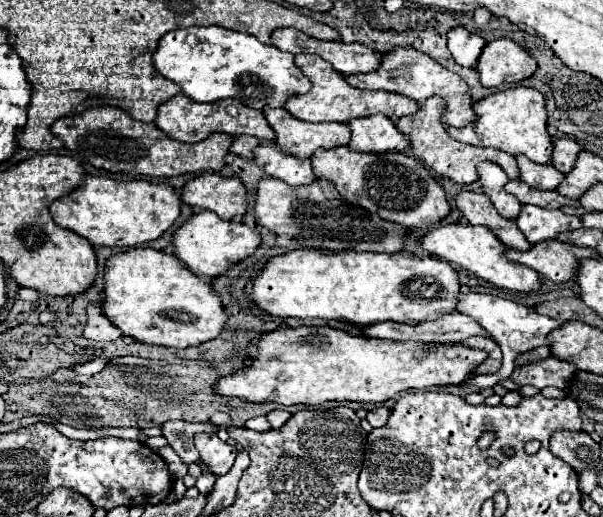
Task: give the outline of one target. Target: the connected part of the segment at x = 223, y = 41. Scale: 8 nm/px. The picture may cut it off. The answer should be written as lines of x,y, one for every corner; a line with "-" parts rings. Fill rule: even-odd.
191,27
163,35
159,49
153,55
153,65
165,79
177,83
181,91
197,103
211,103
231,97
251,109
285,109
289,97
303,95
311,89
309,79
293,63
291,53
265,45
247,33
223,27

